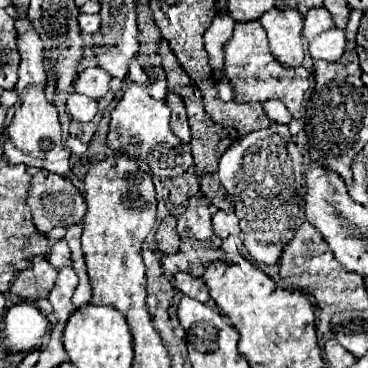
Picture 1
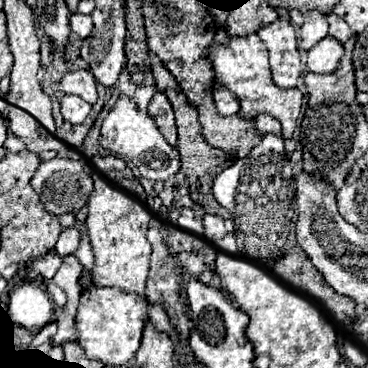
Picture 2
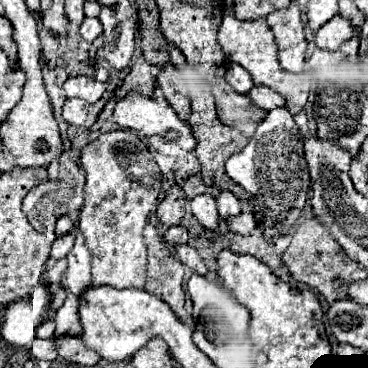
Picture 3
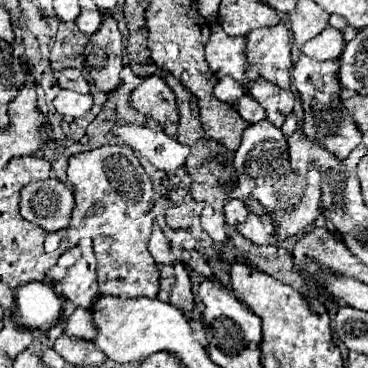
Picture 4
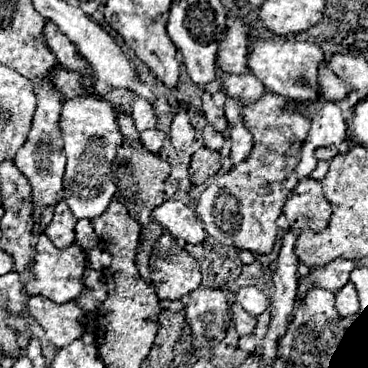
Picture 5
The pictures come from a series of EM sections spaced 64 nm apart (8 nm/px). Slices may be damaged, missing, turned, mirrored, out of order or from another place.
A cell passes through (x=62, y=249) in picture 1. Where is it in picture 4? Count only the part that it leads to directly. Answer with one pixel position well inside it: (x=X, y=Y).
(x=70, y=258)

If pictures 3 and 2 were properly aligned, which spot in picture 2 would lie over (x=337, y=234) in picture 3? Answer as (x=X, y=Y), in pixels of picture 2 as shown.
(x=322, y=261)

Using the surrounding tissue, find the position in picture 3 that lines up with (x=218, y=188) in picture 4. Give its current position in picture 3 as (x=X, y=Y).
(x=231, y=174)

